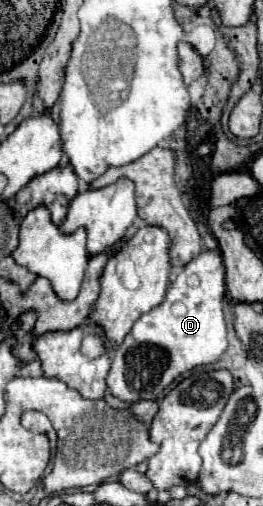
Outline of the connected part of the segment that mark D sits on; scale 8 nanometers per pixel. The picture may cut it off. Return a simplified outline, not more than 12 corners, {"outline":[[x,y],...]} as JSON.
{"outline":[[205,249],[113,351],[111,395],[155,401],[229,347]]}

